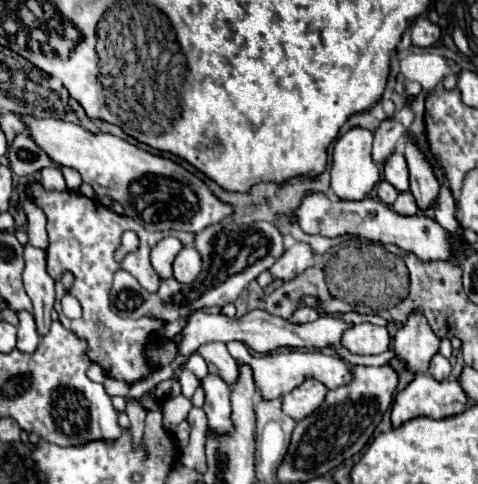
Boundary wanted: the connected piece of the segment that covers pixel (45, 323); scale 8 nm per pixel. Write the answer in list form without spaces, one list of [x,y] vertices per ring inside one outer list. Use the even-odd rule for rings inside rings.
[[[31,244],[25,246],[25,270],[23,270],[25,292],[33,302],[33,316],[37,332],[43,336],[51,326],[51,310],[55,302],[53,284],[55,280],[45,270],[45,250]]]

